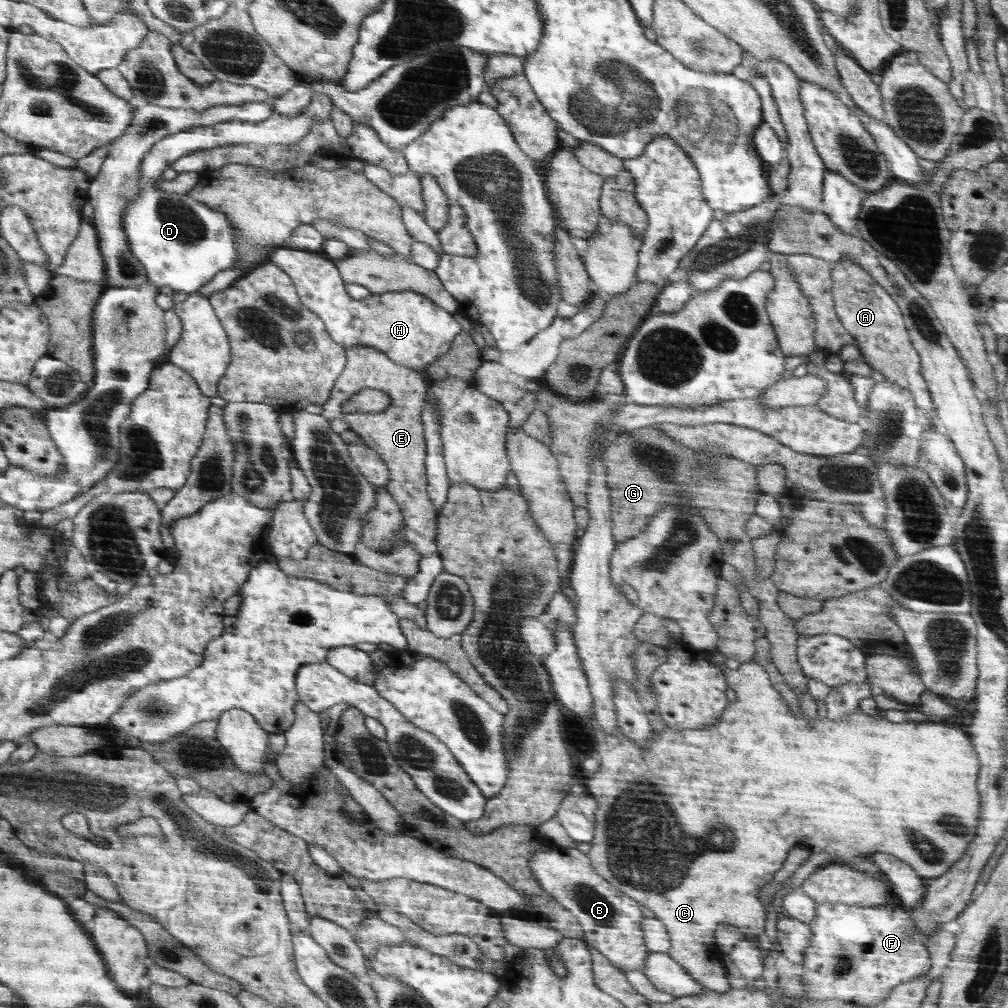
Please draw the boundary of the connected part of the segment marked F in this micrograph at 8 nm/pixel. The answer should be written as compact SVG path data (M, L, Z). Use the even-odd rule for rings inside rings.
M894 892L884 905L870 909L843 903L814 904L814 921L809 922L814 935L799 971L808 996L871 1007L886 998L894 986L927 973L929 938L915 928L908 911L909 906Z

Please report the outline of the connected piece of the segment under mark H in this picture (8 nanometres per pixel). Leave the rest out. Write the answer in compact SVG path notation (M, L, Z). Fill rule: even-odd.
M279 246L267 261L289 273L302 304L321 317L334 341L347 351L351 346L380 349L396 364L426 375L427 386L432 383L427 378L427 368L449 351L453 340L462 332L452 313L411 290L371 293L369 298L354 300L333 261L323 254Z

